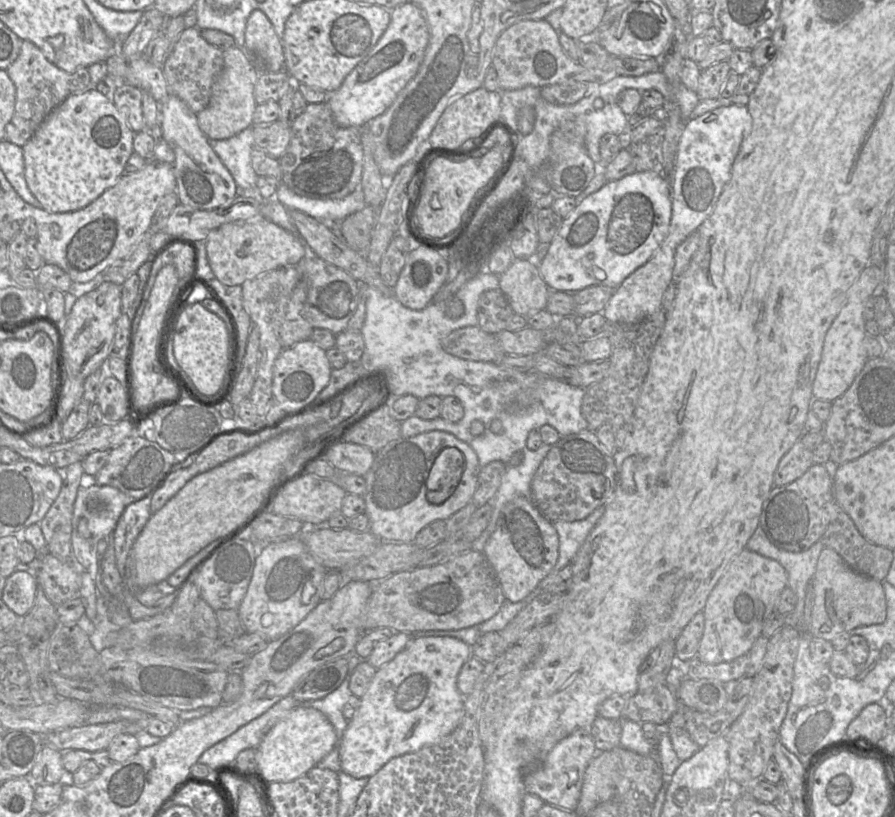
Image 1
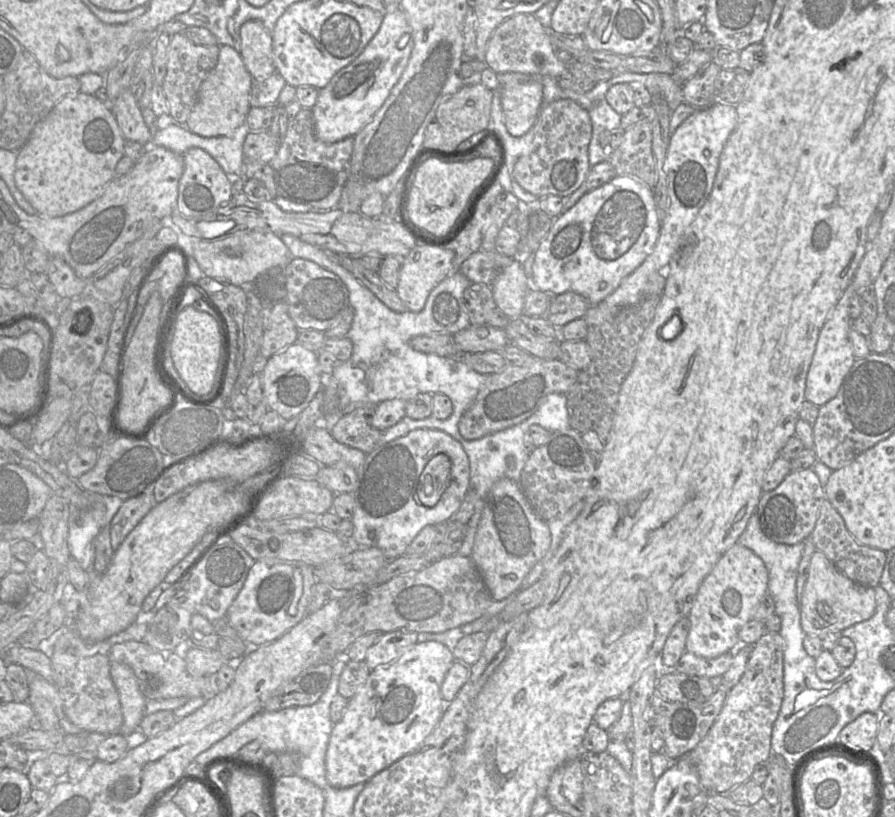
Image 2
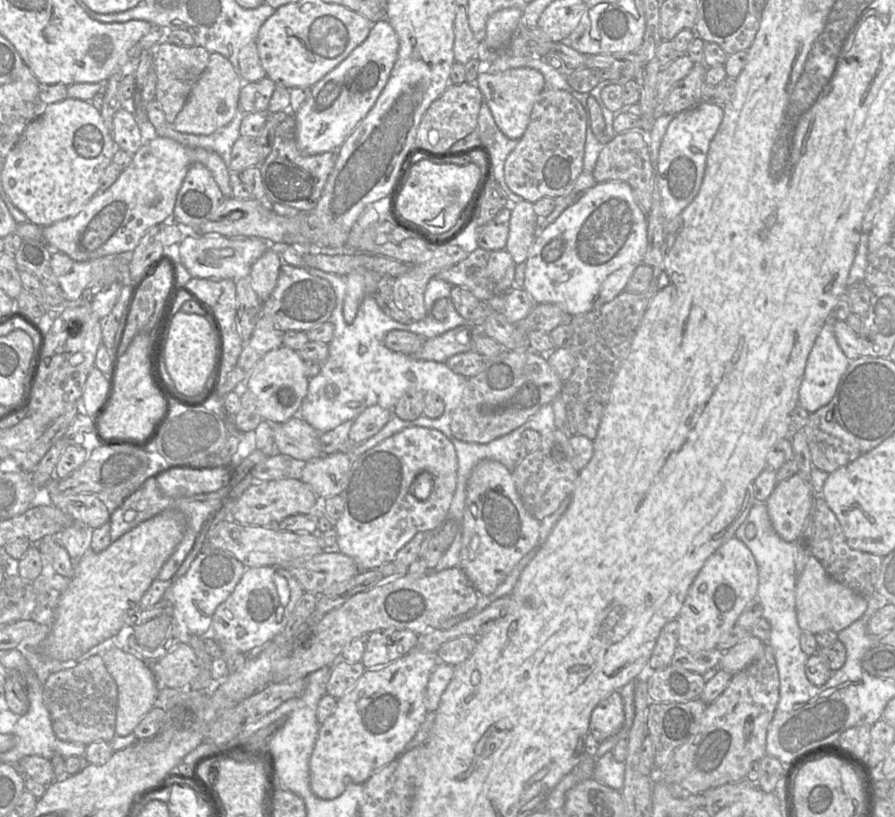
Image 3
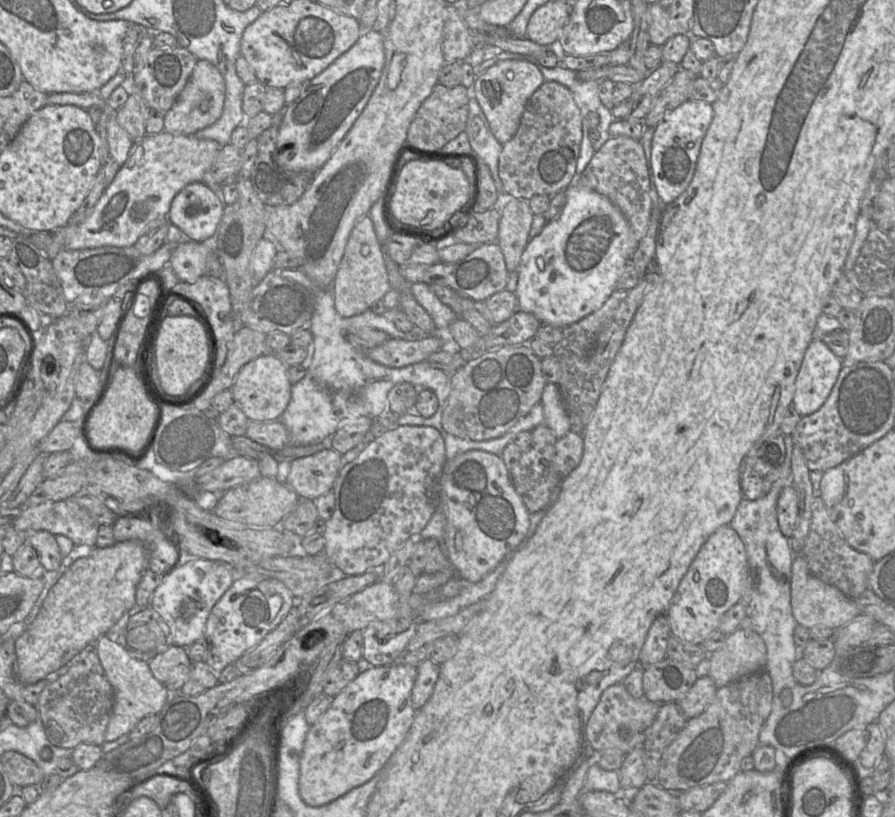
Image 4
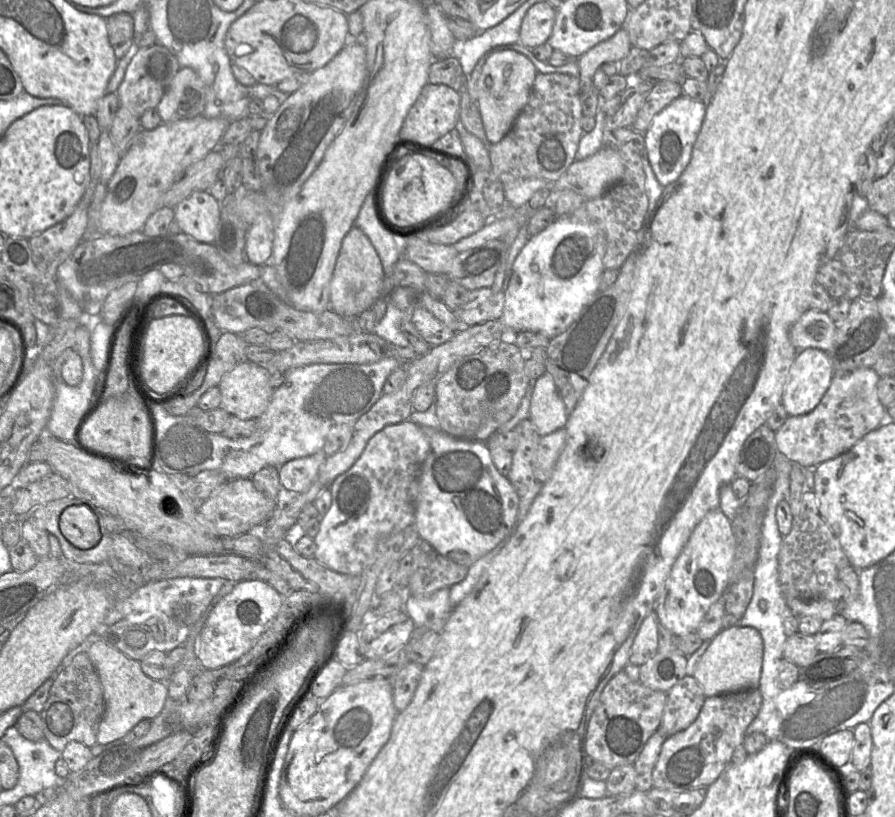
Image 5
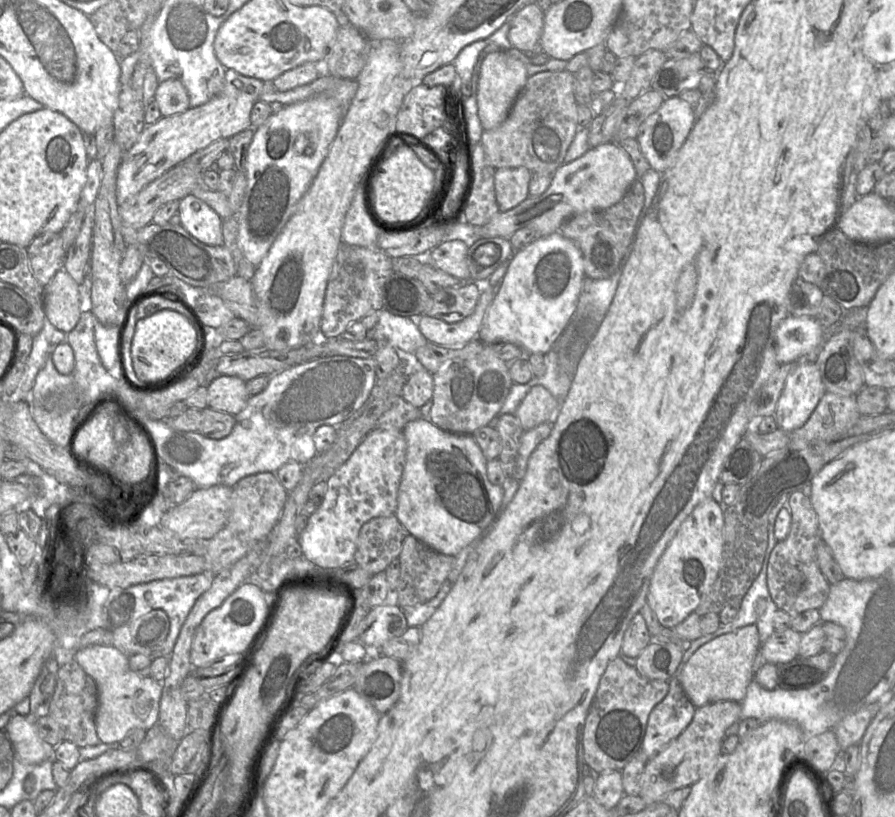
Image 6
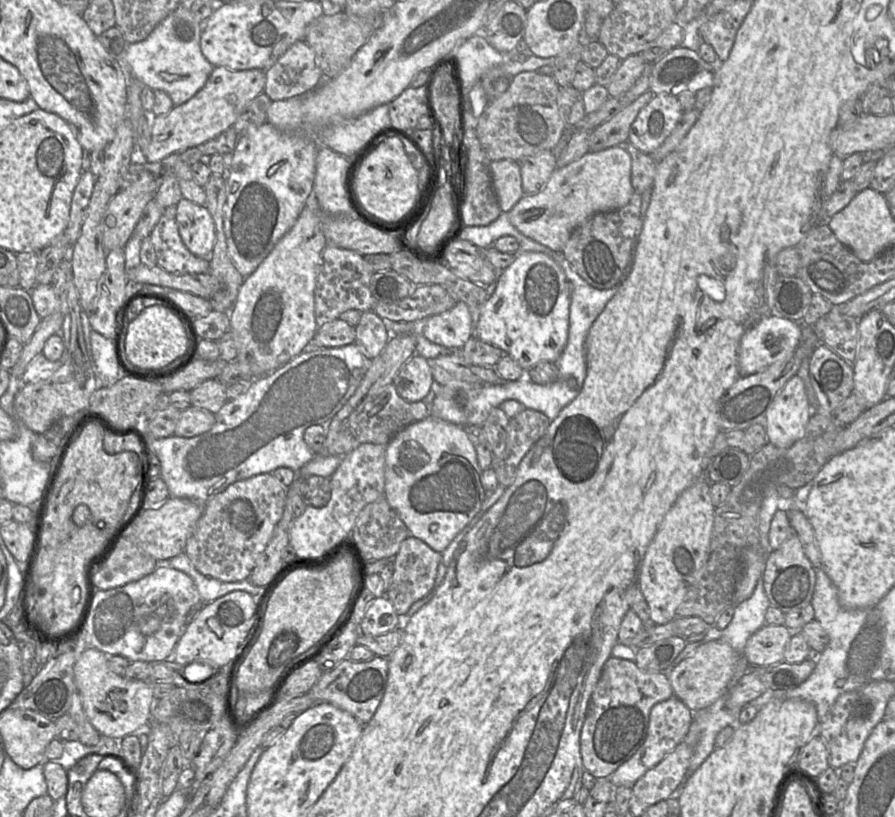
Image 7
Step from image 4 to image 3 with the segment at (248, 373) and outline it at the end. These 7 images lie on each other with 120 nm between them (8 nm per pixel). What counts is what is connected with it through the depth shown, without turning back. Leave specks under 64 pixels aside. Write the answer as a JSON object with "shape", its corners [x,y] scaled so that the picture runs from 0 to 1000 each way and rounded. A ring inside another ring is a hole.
{"shape":[[[314,424],[295,435],[286,444],[273,472],[286,485],[294,514],[309,520],[333,508],[344,480],[345,464],[342,459],[341,442],[330,428]]]}

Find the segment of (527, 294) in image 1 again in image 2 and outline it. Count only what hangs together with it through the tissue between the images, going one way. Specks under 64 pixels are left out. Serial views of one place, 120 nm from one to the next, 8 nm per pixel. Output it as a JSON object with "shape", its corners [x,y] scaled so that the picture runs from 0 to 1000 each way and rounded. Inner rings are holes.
{"shape":[[[573,317],[549,348],[552,368],[571,390],[584,389],[585,366],[591,350],[592,344],[582,321]]]}

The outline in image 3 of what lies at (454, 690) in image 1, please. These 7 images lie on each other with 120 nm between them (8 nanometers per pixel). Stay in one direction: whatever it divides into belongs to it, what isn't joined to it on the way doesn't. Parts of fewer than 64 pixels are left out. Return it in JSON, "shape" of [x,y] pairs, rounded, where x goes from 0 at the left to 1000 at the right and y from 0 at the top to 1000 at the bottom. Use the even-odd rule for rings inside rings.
{"shape":[[[460,796],[435,814],[409,818],[398,837],[380,856],[372,873],[356,889],[345,929],[346,966],[359,978],[373,978],[390,960],[407,960],[419,945],[442,929],[476,879],[475,853],[482,824],[489,813],[488,799]]]}

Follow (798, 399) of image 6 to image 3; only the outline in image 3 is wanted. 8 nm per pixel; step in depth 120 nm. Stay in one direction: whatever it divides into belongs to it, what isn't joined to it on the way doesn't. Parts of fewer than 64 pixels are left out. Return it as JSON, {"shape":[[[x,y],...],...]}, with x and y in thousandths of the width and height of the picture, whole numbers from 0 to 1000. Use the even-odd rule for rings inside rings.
{"shape":[[[927,388],[920,398],[902,439],[898,461],[893,477],[893,496],[904,506],[909,506],[931,488],[939,465],[950,444],[934,416],[932,392],[936,390]]]}

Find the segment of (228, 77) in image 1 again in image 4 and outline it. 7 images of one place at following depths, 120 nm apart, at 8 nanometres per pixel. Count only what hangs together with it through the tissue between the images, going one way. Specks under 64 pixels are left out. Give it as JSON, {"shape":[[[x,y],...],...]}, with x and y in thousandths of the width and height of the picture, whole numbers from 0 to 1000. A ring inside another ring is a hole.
{"shape":[[[221,73],[207,106],[192,131],[183,140],[183,159],[190,164],[217,165],[239,152],[247,142],[251,102],[242,83],[231,73]]]}

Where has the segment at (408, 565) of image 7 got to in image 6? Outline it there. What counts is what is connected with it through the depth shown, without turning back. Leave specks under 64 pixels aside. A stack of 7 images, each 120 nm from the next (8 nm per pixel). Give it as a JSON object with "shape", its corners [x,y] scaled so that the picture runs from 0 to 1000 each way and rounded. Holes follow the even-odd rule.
{"shape":[[[459,654],[453,657],[445,684],[447,687],[447,706],[442,722],[446,743],[473,739],[486,731],[509,688],[508,681],[491,677]]]}

